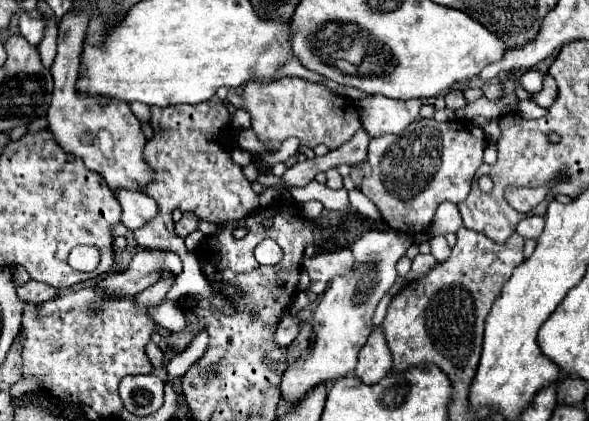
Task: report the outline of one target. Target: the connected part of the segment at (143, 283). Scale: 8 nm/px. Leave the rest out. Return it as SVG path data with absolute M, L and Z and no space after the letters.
M140 250L126 272L110 274L96 284L96 290L110 298L134 298L160 278L160 270L170 268L174 274L182 272L182 260L174 252Z

